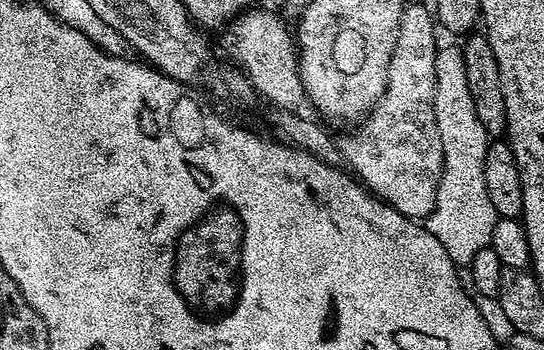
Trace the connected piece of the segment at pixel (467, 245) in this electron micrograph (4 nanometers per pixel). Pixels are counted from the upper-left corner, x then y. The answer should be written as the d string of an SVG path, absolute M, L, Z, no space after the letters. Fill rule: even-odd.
M442 45L437 52L437 59L435 60L435 124L439 124L439 140L443 140L443 176L439 180L439 192L435 196L435 208L429 213L428 218L424 219L423 224L429 229L431 236L435 236L435 240L439 240L439 244L443 244L443 248L447 248L447 256L451 256L451 260L456 262L458 267L465 268L468 267L471 260L475 260L475 255L478 252L490 249L492 233L495 232L498 217L495 208L491 208L491 200L487 197L487 180L483 176L483 164L491 139L483 128L479 115L475 113L475 104L471 101L471 92L467 89L467 72L463 68L463 56L456 45L454 47Z

